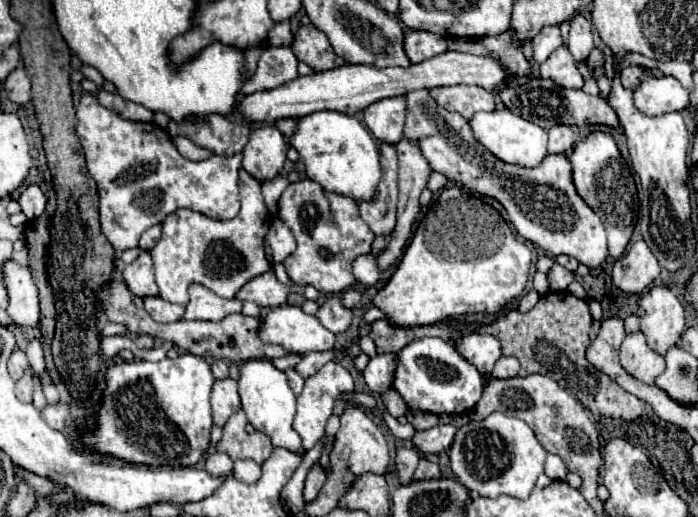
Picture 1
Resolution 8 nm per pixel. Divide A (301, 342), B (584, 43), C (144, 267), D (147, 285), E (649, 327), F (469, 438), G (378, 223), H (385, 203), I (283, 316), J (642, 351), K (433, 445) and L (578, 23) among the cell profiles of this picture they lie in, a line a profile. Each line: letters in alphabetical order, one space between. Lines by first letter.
A I
B L
C D
E
F
G H
J
K

